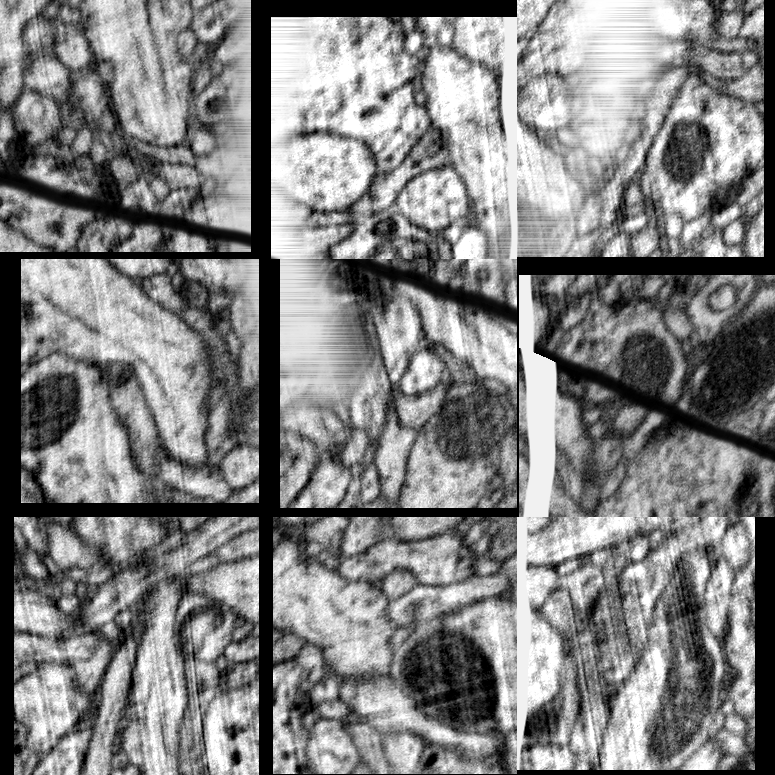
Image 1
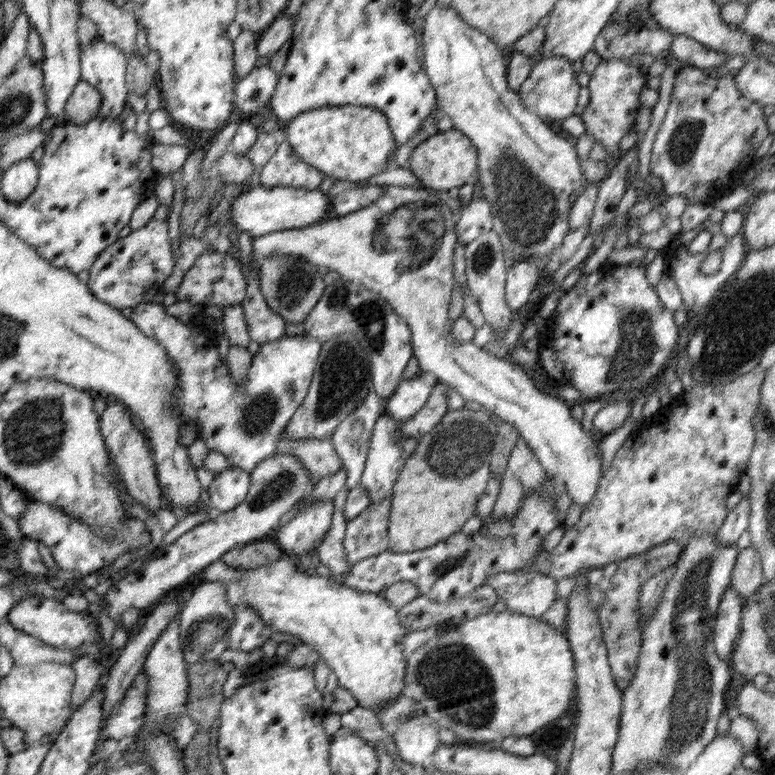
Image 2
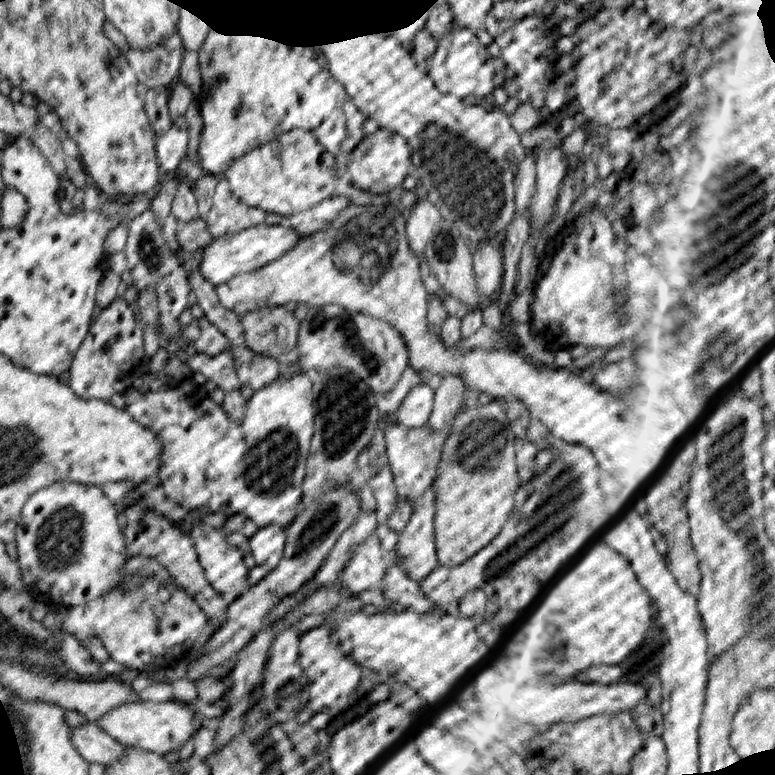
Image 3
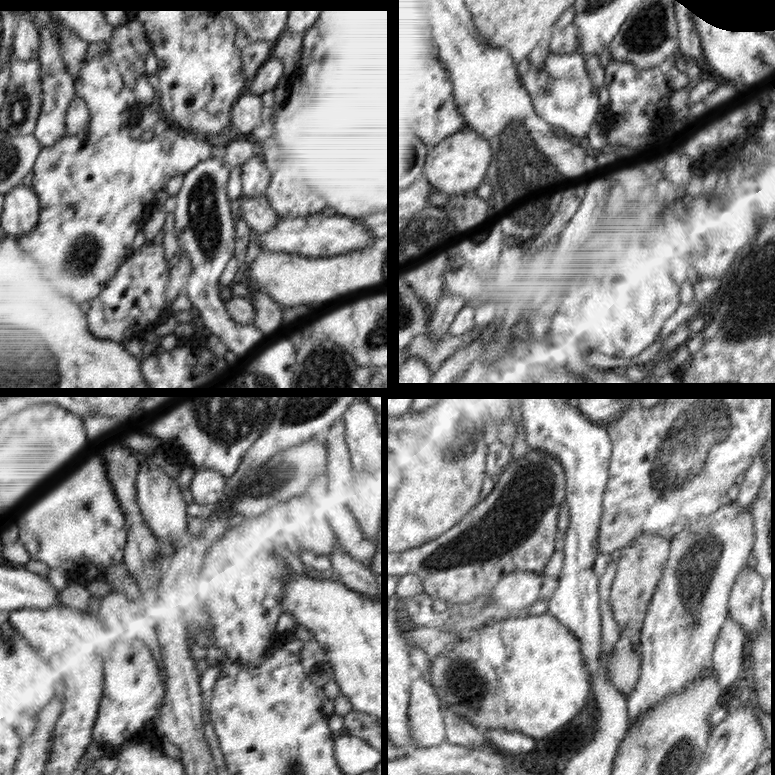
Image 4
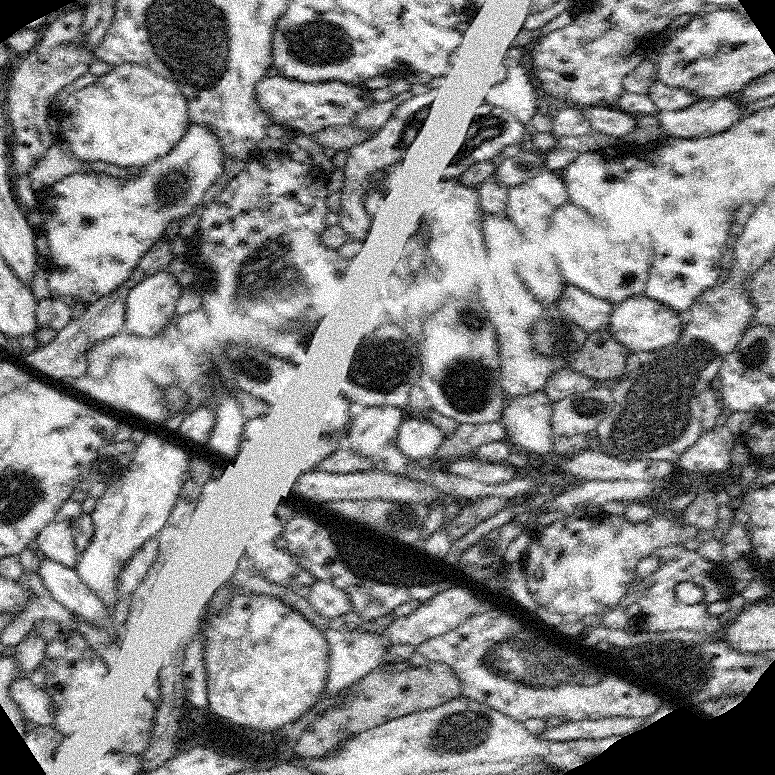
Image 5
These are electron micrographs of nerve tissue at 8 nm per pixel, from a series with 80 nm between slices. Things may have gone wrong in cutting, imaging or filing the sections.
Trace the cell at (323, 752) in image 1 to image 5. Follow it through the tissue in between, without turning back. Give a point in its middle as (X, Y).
(56, 541)

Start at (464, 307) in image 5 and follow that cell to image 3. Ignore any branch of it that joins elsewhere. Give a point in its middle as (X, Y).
(331, 336)

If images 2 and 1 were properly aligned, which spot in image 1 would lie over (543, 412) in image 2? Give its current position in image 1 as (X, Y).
(563, 411)

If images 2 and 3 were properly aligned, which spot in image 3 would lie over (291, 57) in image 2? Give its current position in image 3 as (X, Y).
(201, 108)

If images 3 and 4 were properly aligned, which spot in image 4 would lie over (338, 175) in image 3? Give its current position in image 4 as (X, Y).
(415, 169)

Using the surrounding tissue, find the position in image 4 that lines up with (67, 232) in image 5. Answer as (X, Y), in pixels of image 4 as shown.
(57, 538)

